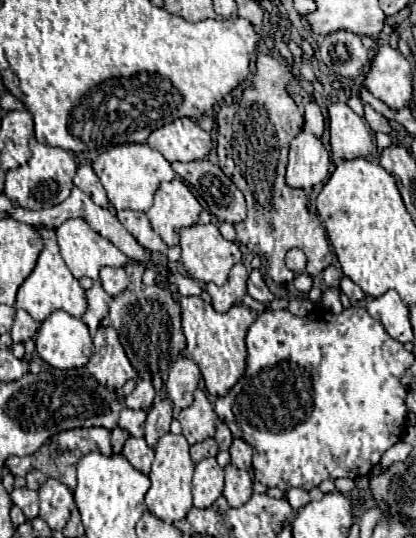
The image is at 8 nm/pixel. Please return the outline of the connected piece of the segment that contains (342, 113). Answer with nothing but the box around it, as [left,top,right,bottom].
[329,102,373,158]

